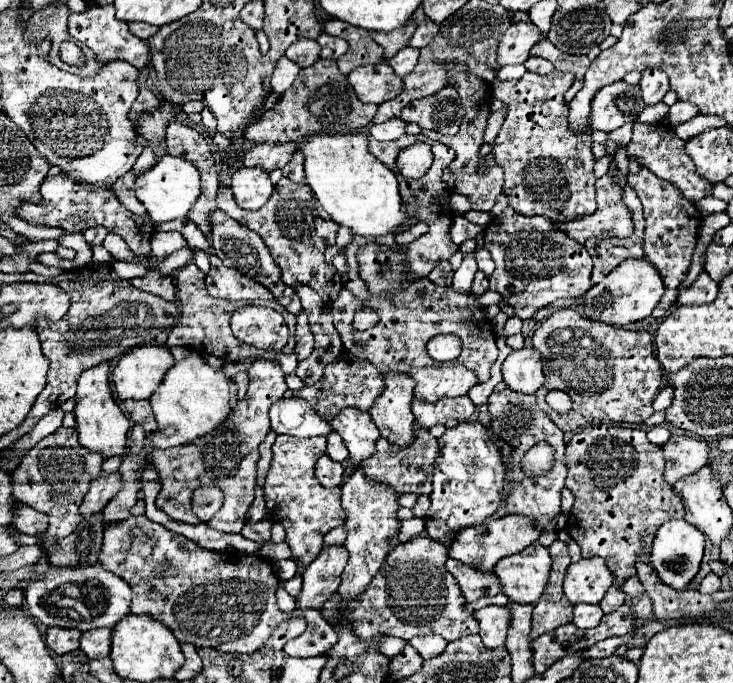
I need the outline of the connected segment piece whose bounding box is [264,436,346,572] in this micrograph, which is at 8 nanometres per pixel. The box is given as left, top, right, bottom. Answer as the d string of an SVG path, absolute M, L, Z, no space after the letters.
M278 436L274 446L274 458L270 472L266 476L264 494L266 494L266 508L272 514L270 520L278 522L286 530L286 542L296 556L296 564L300 572L308 566L314 556L320 554L324 536L342 524L346 512L341 506L341 487L324 488L318 484L314 476L314 464L320 456L326 454L326 438L296 438L296 436Z

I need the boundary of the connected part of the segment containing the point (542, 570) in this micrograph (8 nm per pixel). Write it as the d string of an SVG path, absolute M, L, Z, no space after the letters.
M540 542L530 544L518 554L506 556L496 562L494 574L504 586L504 594L522 604L536 604L542 596L546 580L550 576L550 554Z

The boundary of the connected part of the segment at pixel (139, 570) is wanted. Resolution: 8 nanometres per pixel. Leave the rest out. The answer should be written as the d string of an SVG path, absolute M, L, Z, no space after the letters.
M130 516L120 524L106 526L98 562L130 584L134 592L130 612L158 618L172 630L178 642L208 646L230 654L252 654L264 646L282 620L298 614L306 616L308 628L292 640L290 656L322 656L338 642L334 628L320 612L304 612L300 608L282 612L278 608L274 596L278 578L272 574L268 560L240 552L210 552L182 534L150 522L146 516Z

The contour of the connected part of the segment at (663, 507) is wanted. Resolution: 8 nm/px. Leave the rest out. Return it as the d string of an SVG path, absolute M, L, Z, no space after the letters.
M588 426L582 432L574 434L566 446L566 488L576 496L574 508L568 514L568 532L580 544L582 558L600 556L606 560L606 566L620 580L626 580L636 574L636 560L642 554L644 536L656 534L658 526L668 520L684 518L682 500L674 494L672 486L664 480L664 454L662 448L652 444L646 438L644 430L622 428L622 426Z

